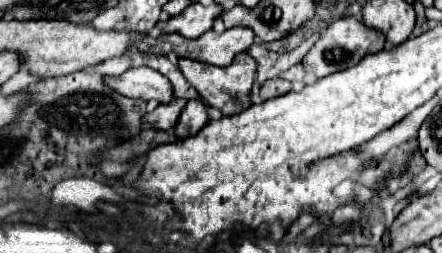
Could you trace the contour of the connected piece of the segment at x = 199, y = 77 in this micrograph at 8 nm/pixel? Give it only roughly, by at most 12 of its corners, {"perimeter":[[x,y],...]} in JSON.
{"perimeter":[[248,53],[232,65],[178,59],[202,101],[234,115],[250,107],[256,65]]}

